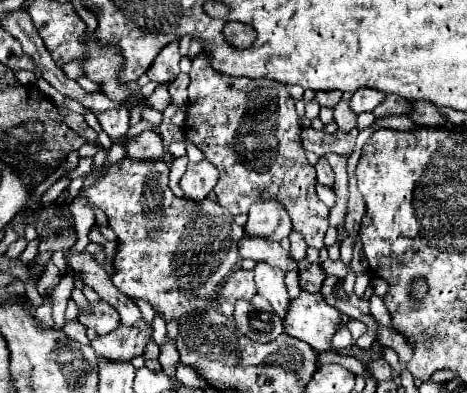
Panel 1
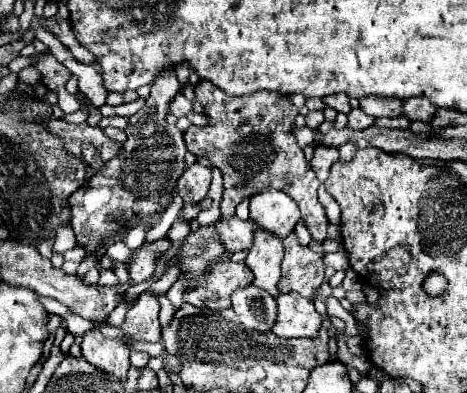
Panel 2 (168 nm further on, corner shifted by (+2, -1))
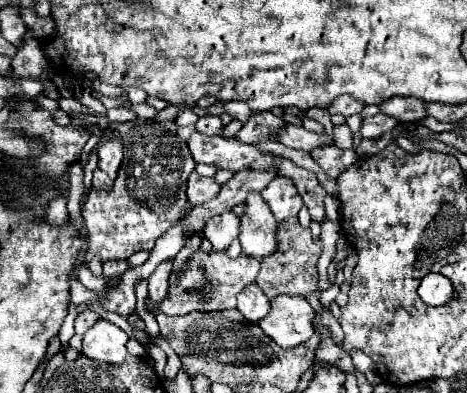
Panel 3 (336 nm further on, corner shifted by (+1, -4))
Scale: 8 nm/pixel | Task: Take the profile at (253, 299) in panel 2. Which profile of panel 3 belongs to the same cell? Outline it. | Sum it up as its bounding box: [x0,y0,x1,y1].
[237,283,271,323]

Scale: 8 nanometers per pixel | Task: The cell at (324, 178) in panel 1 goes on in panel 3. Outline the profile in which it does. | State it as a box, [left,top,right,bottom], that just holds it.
[311,145,357,179]

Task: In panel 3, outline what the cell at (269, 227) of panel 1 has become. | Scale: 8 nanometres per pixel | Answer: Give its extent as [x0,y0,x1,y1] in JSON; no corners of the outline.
[261,177,303,221]

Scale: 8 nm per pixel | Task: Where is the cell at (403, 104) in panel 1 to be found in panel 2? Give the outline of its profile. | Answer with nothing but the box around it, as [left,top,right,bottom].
[404,100,436,124]

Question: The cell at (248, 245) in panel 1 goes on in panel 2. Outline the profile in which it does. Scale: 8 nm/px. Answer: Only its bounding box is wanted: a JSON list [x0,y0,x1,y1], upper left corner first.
[218,216,254,252]

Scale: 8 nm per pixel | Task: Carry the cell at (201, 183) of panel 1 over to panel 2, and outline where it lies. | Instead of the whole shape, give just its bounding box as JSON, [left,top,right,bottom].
[178,164,210,202]

